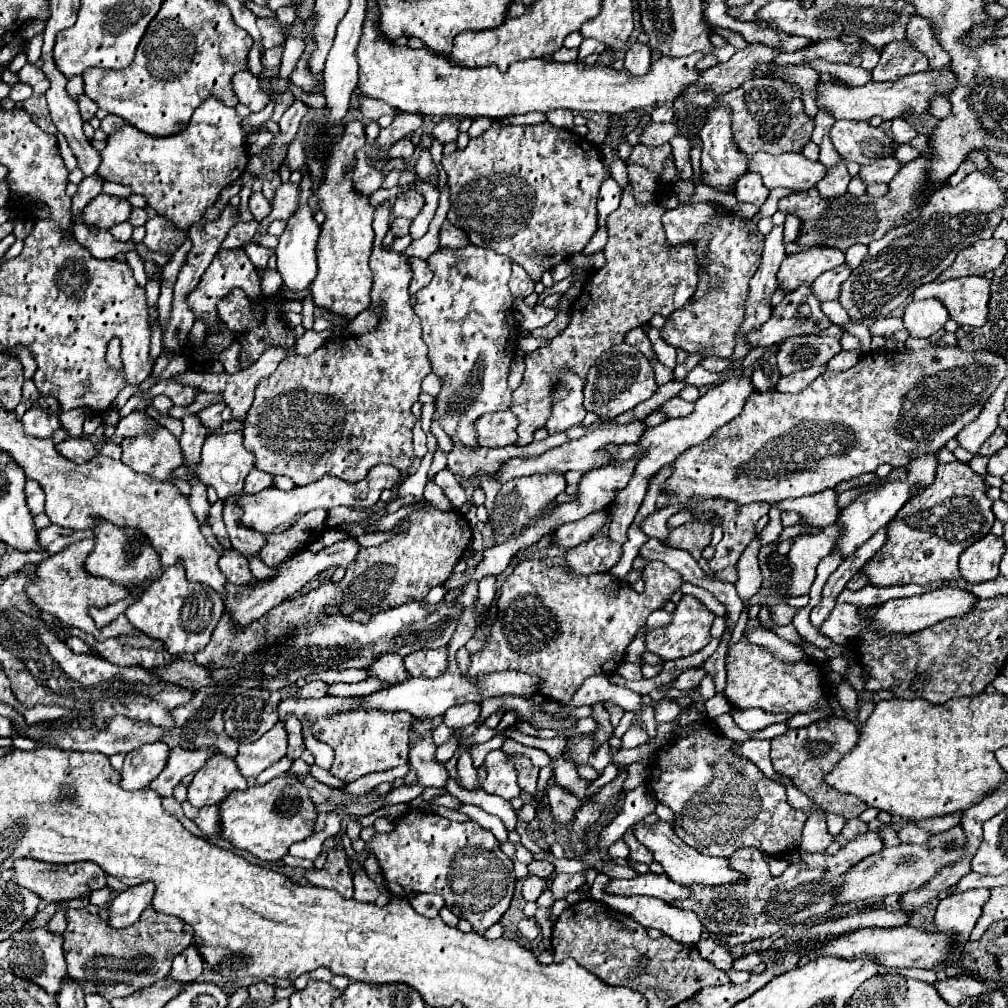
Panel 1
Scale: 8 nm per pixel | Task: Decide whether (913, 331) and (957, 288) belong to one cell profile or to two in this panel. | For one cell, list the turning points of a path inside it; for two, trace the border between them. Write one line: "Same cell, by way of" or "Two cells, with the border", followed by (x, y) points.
Two cells, with the border (914, 301), (921, 301), (924, 299), (935, 299), (940, 301), (942, 305), (946, 306), (947, 312), (949, 313), (949, 319)

